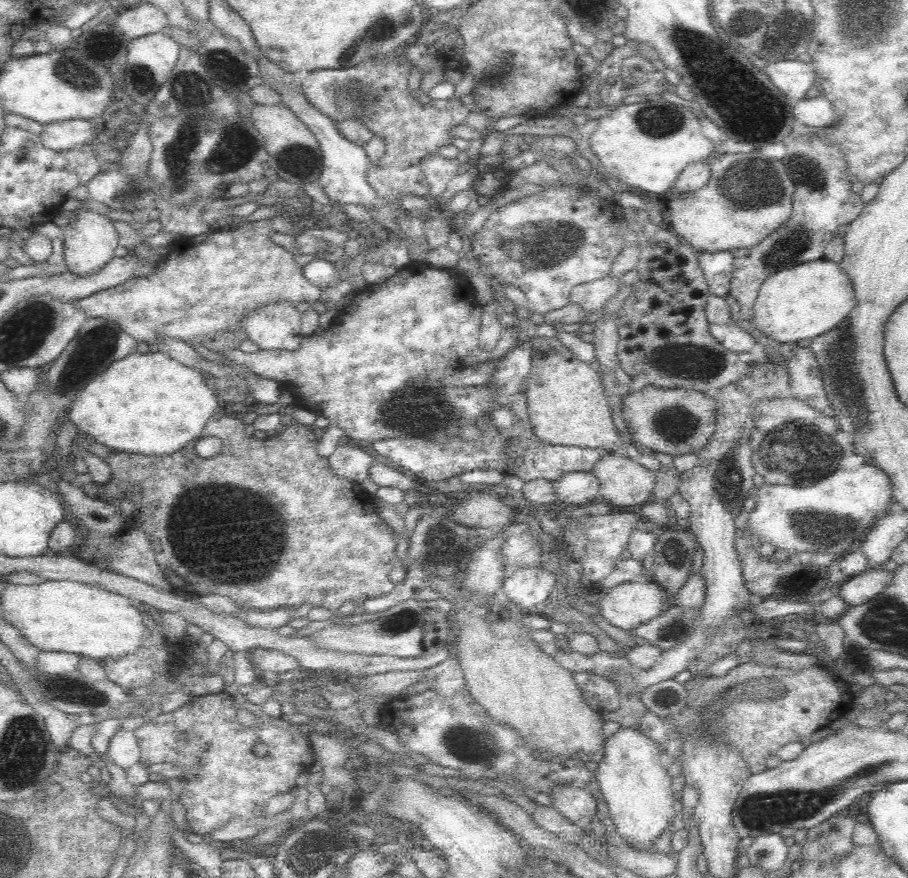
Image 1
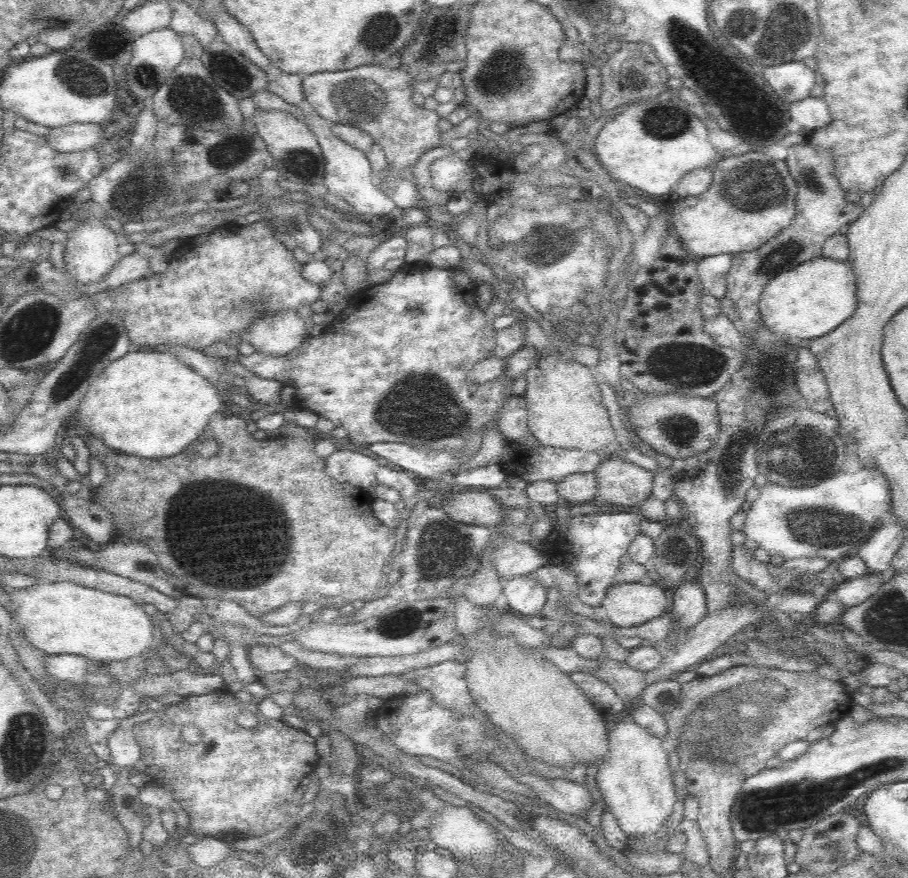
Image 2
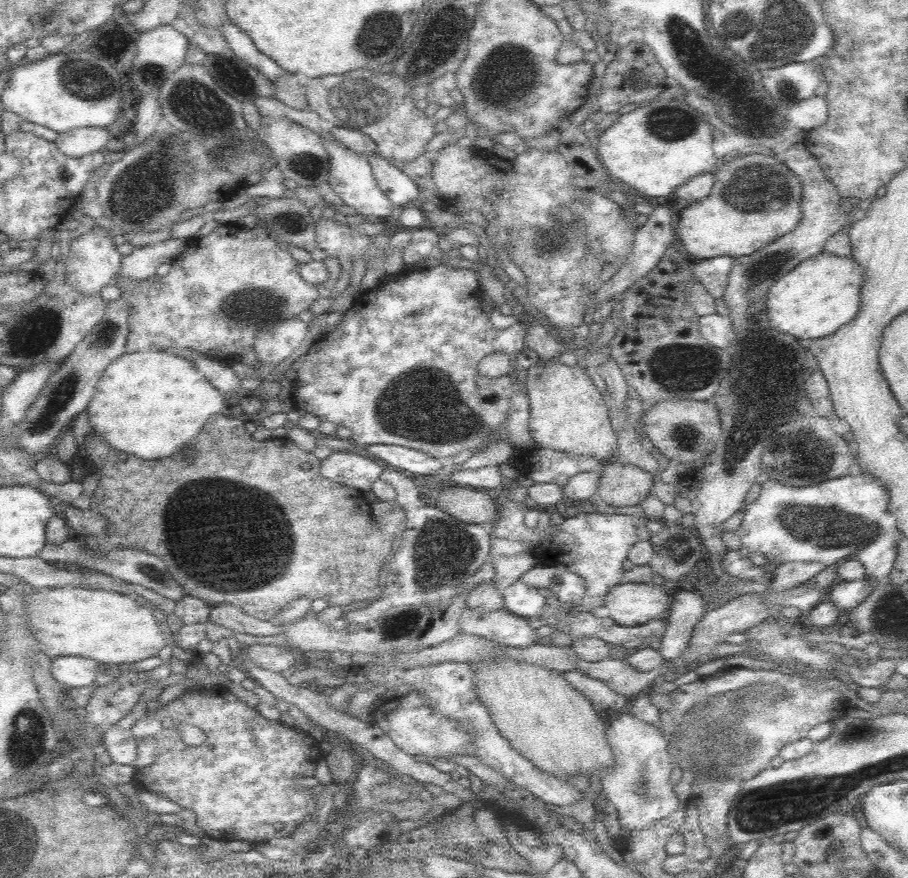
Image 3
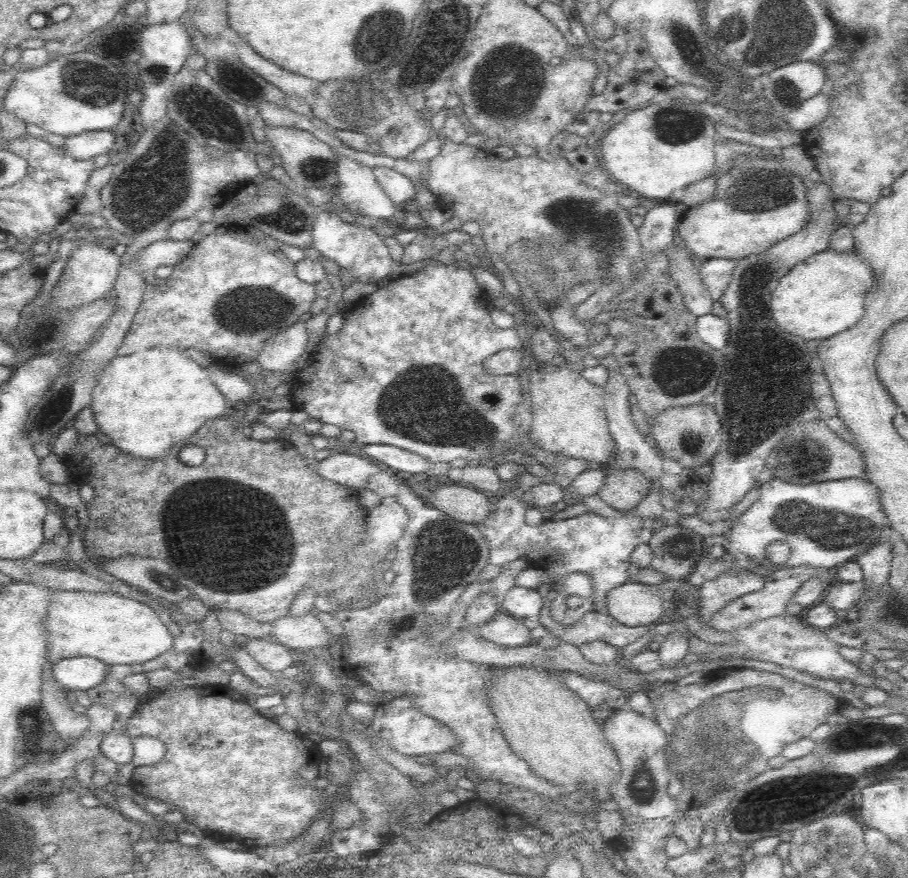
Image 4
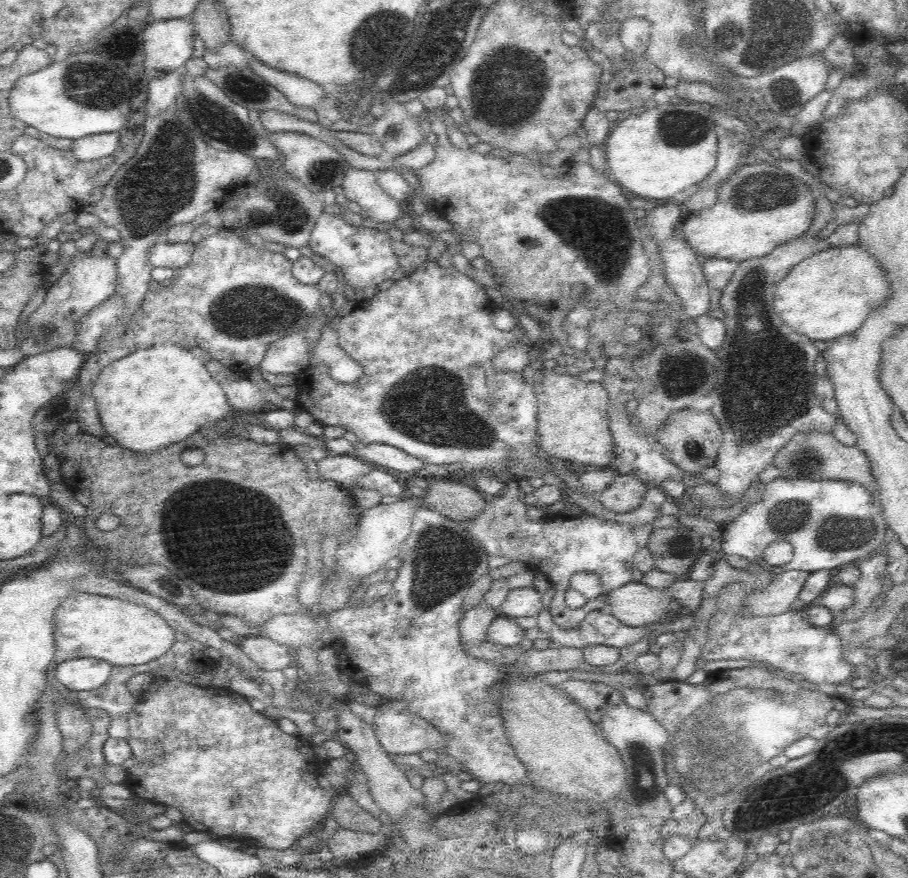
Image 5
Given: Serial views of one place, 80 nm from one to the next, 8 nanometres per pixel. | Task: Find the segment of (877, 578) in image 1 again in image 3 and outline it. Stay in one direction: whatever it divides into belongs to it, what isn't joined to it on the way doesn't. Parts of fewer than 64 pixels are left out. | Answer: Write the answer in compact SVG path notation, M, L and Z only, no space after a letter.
M872 578L854 580L853 582L842 581L836 586L831 586L826 597L829 598L838 609L852 610L861 604L865 598L873 592L875 581Z

